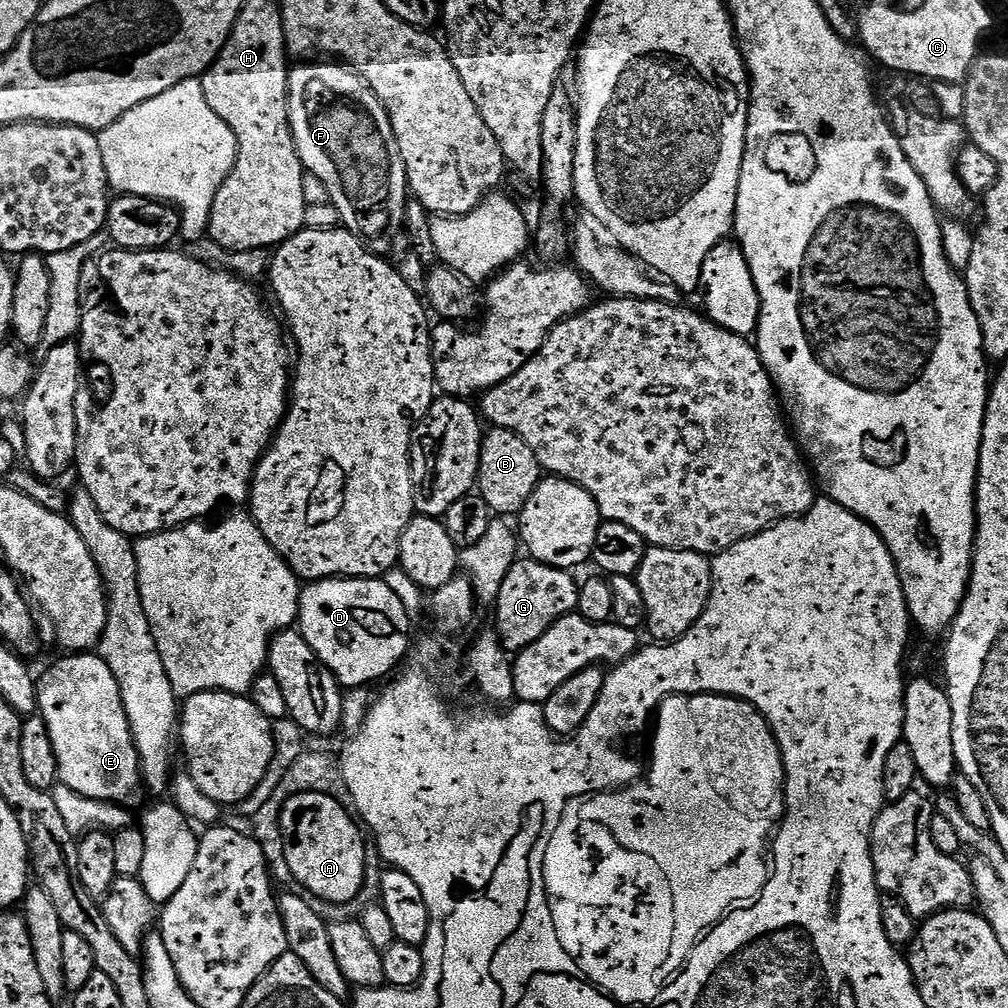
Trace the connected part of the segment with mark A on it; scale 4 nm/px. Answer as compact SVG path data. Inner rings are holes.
M300 793L297 796L291 797L281 810L280 830L285 840L286 861L289 862L290 870L293 871L296 881L306 890L312 891L321 902L328 903L329 900L332 904L348 904L364 888L364 875L368 872L368 852L364 849L364 836L360 833L361 825L359 823L356 825L355 822L352 821L353 813L351 811L348 813L348 811L349 809L341 804L340 801L334 799L333 796L318 793Z

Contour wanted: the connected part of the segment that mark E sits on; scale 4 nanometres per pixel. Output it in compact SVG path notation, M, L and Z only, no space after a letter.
M68 654L61 664L56 664L48 673L45 674L43 683L38 688L38 712L48 727L48 732L52 736L54 742L54 750L58 758L58 766L60 767L60 780L65 789L77 792L79 796L85 796L87 800L102 800L105 802L125 802L136 792L136 787L142 784L142 767L140 765L140 756L136 752L136 743L132 740L132 731L128 725L126 718L126 710L122 706L122 698L120 697L120 687L114 678L114 674L110 670L110 666L106 666L106 662L94 654Z

